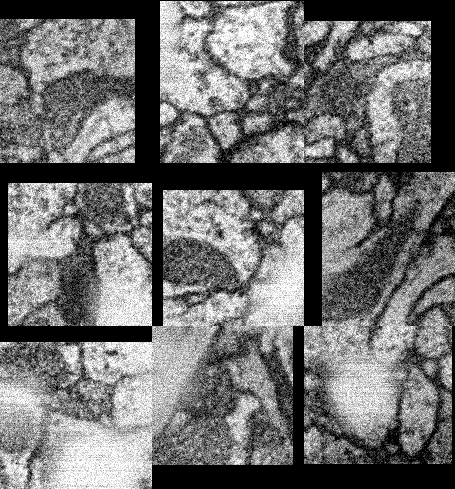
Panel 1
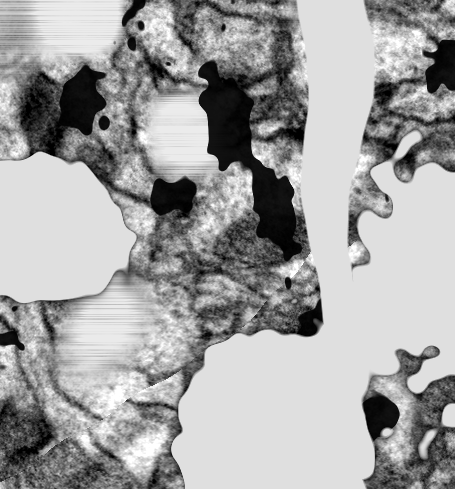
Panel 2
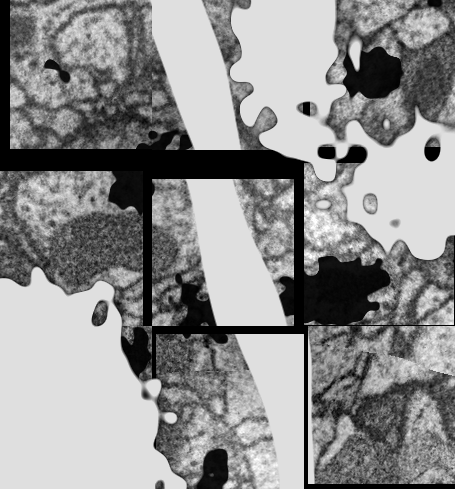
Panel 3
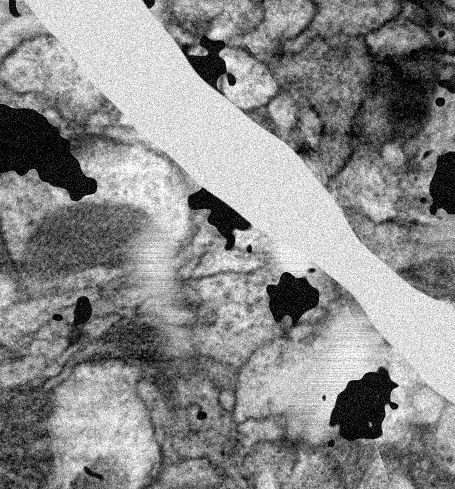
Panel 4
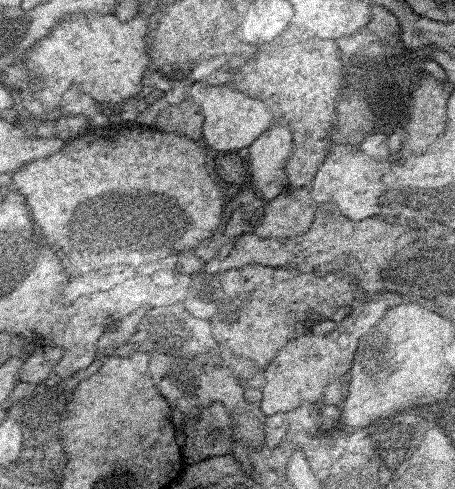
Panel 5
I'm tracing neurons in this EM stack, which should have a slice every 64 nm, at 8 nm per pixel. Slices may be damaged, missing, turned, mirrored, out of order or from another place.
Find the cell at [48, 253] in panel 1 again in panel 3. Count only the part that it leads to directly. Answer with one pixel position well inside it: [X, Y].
[423, 26]

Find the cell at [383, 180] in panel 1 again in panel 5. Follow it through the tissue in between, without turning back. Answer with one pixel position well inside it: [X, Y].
[375, 144]

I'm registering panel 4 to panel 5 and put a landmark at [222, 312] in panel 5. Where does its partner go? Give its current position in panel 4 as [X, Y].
[197, 316]

